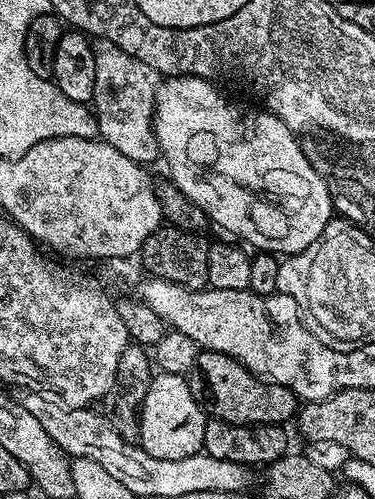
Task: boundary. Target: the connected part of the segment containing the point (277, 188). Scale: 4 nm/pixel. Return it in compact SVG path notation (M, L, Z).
M170 75L158 82L157 103L153 106L153 132L157 138L157 150L160 158L163 163L165 159L166 165L169 166L169 179L187 198L203 209L210 224L218 223L223 230L238 235L238 237L233 236L238 240L246 239L246 241L241 241L248 244L250 248L253 246L253 249L257 251L271 251L278 257L297 255L303 249L307 249L307 245L311 245L311 241L318 239L330 219L334 218L333 198L329 195L329 185L315 173L311 161L307 161L307 157L303 153L298 136L283 121L279 121L279 117L275 117L264 109L244 111L243 108L236 107L231 100L224 99L213 87L216 86L210 80L200 79L194 75Z

